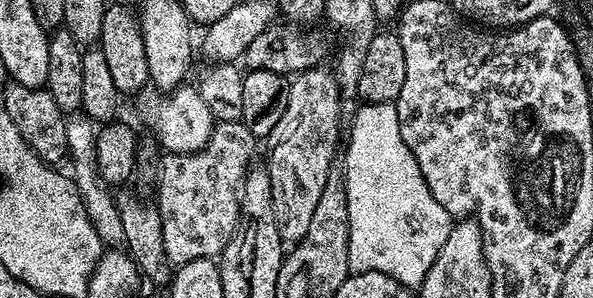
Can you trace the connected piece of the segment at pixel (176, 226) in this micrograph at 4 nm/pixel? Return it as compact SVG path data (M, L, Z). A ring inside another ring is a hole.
M221 120L213 123L212 133L206 146L196 153L178 154L170 152L161 155L160 169L156 172L156 197L154 203L162 218L162 246L166 246L168 263L179 266L194 262L198 258L219 257L230 242L240 217L240 191L248 169L254 163L258 137L246 130L238 120Z

